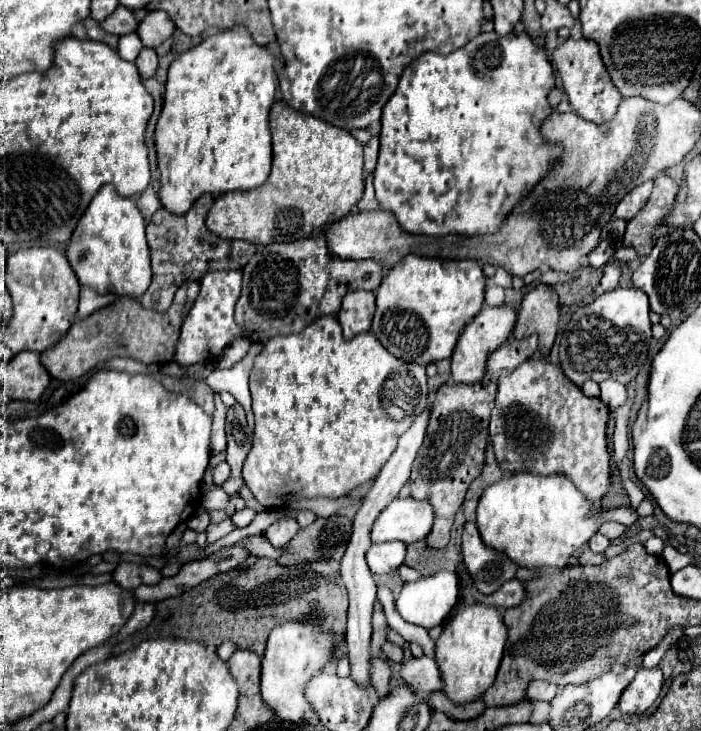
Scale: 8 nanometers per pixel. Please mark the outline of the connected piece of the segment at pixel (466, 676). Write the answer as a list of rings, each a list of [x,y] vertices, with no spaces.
[[[467,604],[463,612],[453,614],[435,642],[435,660],[443,672],[443,690],[447,696],[451,696],[451,700],[459,700],[461,704],[477,700],[497,676],[505,642],[507,626],[497,608],[485,604]]]

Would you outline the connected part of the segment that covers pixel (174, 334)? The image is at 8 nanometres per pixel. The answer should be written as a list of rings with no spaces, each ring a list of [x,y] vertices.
[[[185,280],[181,284],[181,288],[177,290],[171,308],[163,314],[143,308],[133,298],[119,298],[113,304],[93,312],[89,318],[77,320],[69,328],[67,336],[63,340],[59,340],[59,344],[55,344],[53,348],[49,348],[41,354],[43,366],[57,380],[75,380],[115,356],[135,358],[143,364],[171,362],[175,356],[175,344],[179,338],[181,322],[187,316],[187,312],[191,310],[195,298],[199,296],[199,288],[201,288],[199,282]]]

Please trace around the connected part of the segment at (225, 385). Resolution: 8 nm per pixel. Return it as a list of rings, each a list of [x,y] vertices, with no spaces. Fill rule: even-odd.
[[[251,344],[249,354],[237,362],[233,368],[229,370],[211,370],[211,374],[205,378],[205,382],[211,386],[213,392],[221,392],[227,390],[229,394],[235,396],[235,400],[245,408],[245,412],[251,410],[251,394],[249,394],[249,370],[253,364],[253,358],[257,356],[257,352],[261,352],[261,344]]]

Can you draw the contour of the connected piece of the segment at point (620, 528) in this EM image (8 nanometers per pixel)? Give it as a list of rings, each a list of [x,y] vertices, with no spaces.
[[[608,521],[601,526],[599,532],[610,540],[614,540],[617,537],[621,536],[626,531],[626,529],[627,527],[623,524]]]

